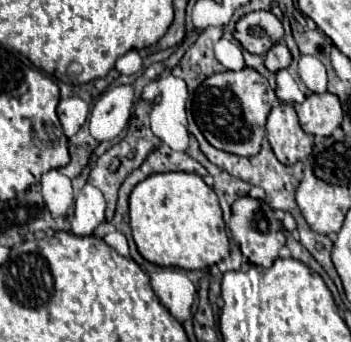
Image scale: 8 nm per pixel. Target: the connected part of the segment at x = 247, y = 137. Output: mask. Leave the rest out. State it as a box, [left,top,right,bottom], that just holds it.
[193,69,275,157]

